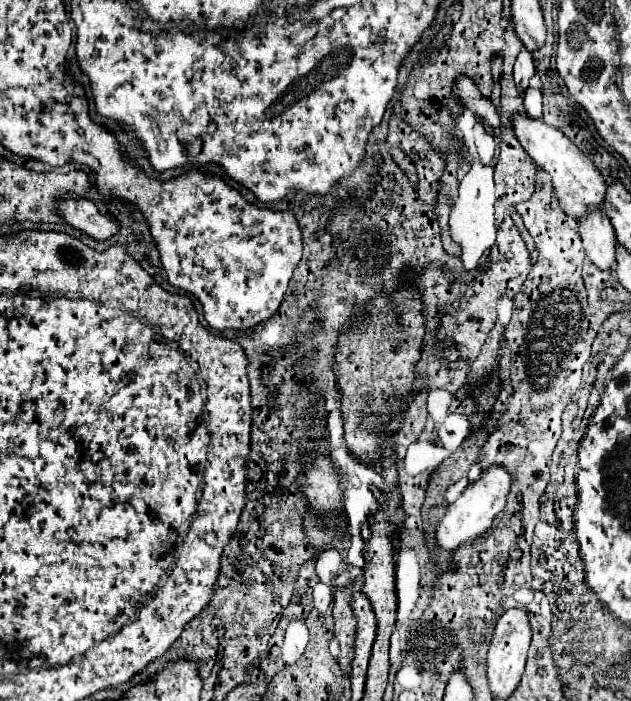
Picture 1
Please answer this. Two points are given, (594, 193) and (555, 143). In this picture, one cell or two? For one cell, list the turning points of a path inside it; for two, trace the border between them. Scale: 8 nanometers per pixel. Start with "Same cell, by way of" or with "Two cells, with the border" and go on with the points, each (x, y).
Same cell, by way of (574, 168)

